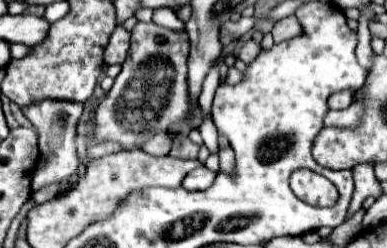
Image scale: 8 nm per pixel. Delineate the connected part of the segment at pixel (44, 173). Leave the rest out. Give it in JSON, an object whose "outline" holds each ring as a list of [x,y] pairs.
{"outline":[[[42,101],[36,105],[24,107],[22,111],[38,127],[38,145],[40,145],[40,151],[46,155],[46,161],[40,167],[36,167],[36,171],[32,175],[32,189],[38,191],[40,187],[44,187],[48,183],[56,183],[56,181],[64,181],[64,179],[72,177],[72,173],[76,173],[76,169],[80,165],[80,161],[76,157],[74,137],[76,137],[78,119],[82,115],[82,103]]]}

